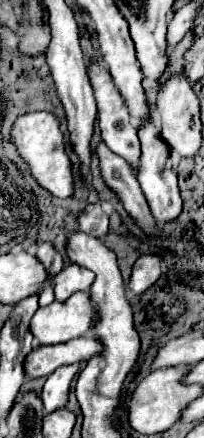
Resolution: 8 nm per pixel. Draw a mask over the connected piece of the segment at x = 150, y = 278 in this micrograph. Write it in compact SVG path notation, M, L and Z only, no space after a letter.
M143 254L137 258L129 282L129 290L133 294L143 294L149 286L153 286L161 278L161 254Z

